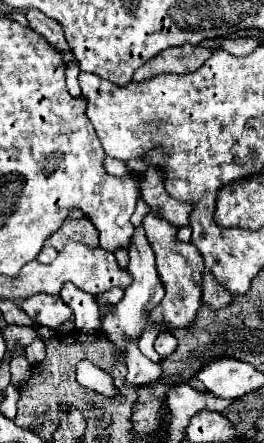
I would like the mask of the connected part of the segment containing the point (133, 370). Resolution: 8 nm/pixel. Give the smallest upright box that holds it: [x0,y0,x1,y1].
[127,343,161,385]

